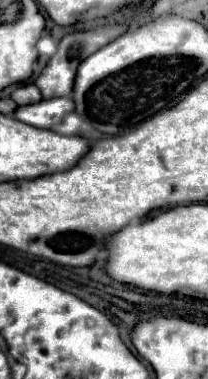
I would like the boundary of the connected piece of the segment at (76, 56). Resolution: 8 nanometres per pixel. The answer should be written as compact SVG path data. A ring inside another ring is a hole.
M119 23L119 25L103 25L97 29L89 29L89 31L75 31L75 33L67 33L61 41L59 41L59 49L57 53L51 57L51 61L47 63L47 67L43 69L43 73L37 77L37 85L43 93L45 99L51 97L71 97L73 93L73 83L75 83L75 73L77 67L83 59L87 59L91 53L95 53L97 49L101 49L103 45L107 45L109 41L117 39L119 35L123 35L127 31L127 25Z

